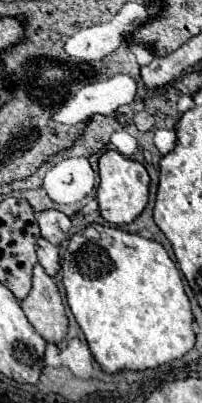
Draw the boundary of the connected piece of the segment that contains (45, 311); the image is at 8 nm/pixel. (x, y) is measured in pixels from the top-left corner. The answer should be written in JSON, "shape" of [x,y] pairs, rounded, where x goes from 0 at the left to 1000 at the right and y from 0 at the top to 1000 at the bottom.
{"shape":[[[203,655],[163,665],[163,715],[104,749],[153,809],[233,844],[302,849],[332,829],[332,779],[272,695]]]}

